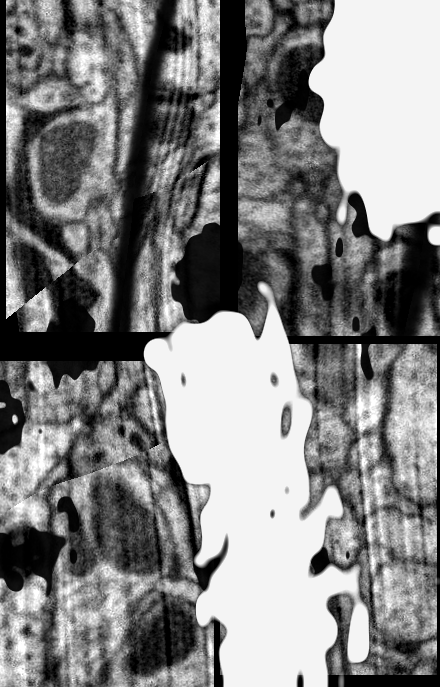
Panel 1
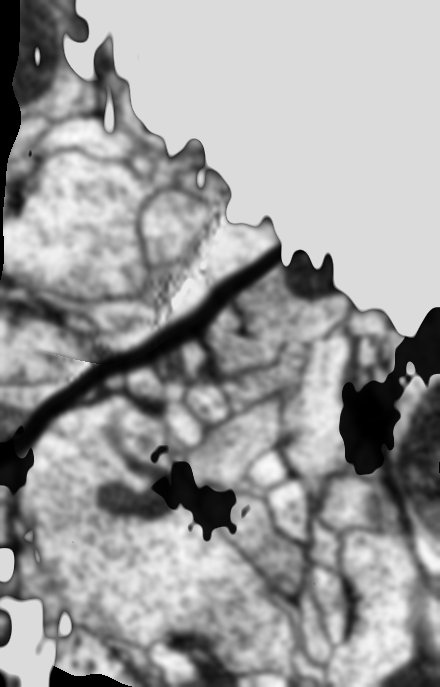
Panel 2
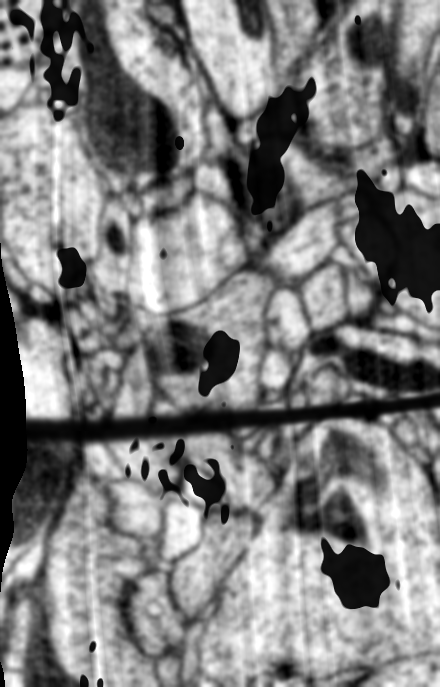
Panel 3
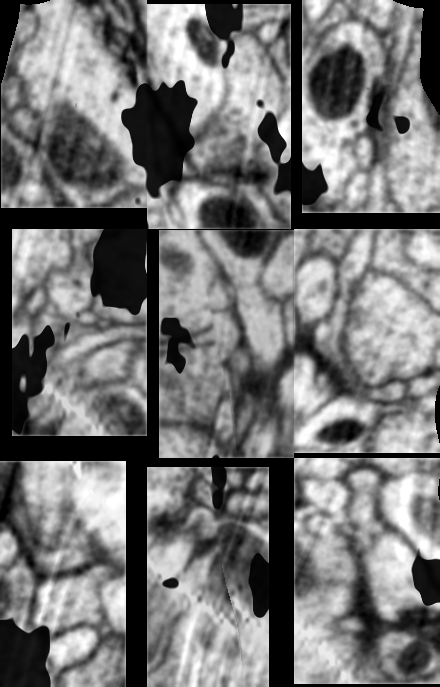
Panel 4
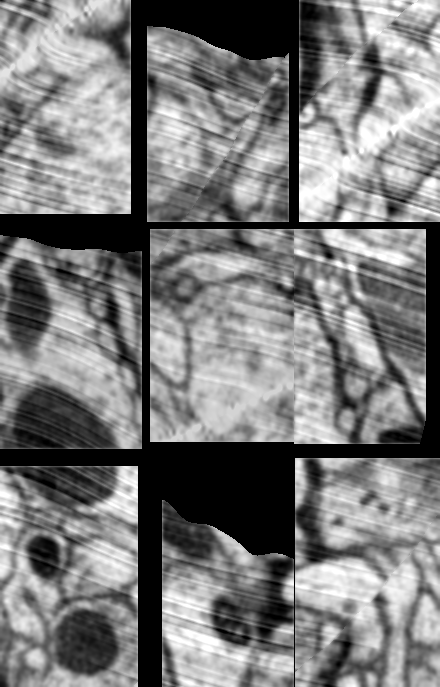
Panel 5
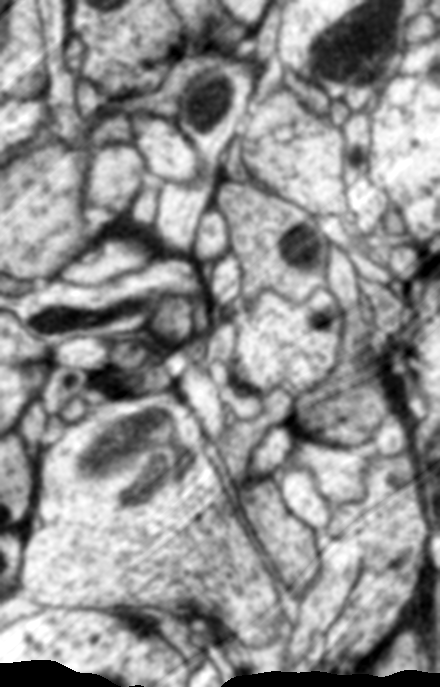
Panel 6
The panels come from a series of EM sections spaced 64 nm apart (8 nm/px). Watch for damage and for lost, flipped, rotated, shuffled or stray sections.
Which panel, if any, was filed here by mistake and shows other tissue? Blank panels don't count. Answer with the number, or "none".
none

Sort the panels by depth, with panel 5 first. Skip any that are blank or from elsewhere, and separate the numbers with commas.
5, 2, 3, 6, 4, 1

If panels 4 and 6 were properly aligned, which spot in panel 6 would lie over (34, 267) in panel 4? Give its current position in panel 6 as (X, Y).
(398, 175)

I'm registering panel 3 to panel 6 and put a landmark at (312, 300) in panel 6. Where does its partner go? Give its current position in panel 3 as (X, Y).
(174, 399)

